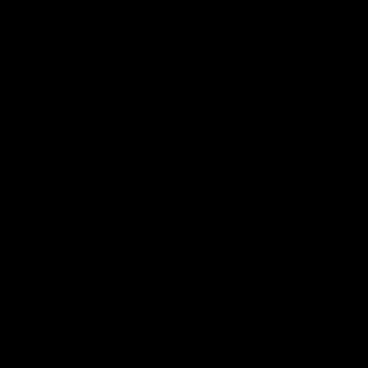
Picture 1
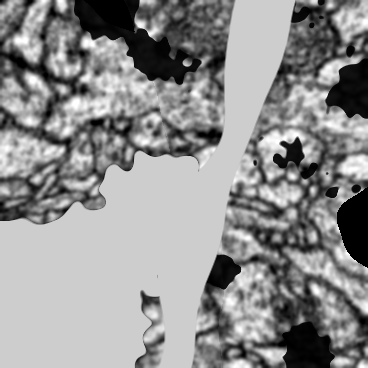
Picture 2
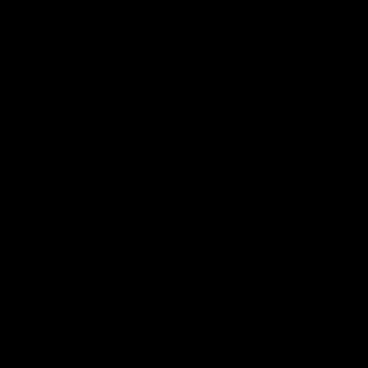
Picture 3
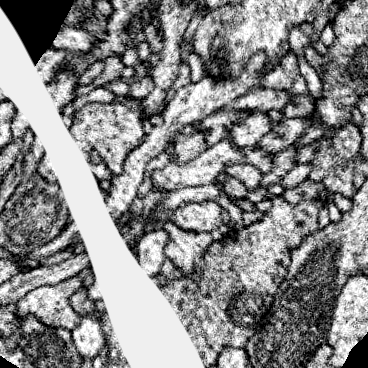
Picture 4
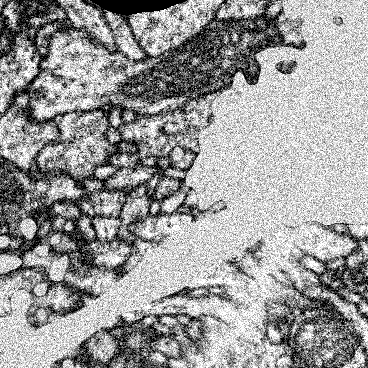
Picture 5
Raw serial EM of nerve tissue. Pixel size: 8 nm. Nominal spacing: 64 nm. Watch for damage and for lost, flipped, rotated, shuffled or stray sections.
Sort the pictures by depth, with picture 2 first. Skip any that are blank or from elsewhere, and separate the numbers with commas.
2, 4, 5

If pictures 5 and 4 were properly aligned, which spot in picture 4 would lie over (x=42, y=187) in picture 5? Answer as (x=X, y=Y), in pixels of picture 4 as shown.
(x=333, y=103)

